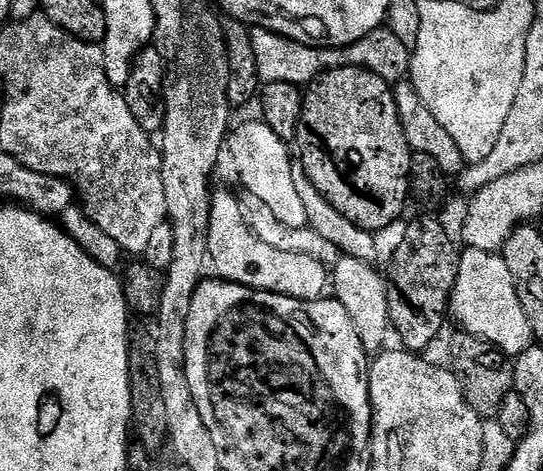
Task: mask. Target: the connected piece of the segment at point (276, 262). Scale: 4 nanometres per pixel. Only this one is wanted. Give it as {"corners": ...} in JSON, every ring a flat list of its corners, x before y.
{"corners":[[214,191,211,199,208,257,222,281,239,283,254,290,268,290,297,300,315,302,329,290,329,270,313,256,289,253,262,244,247,226,242,201,229,192]]}

